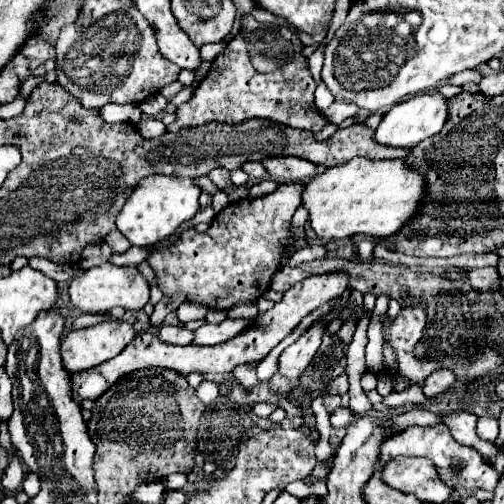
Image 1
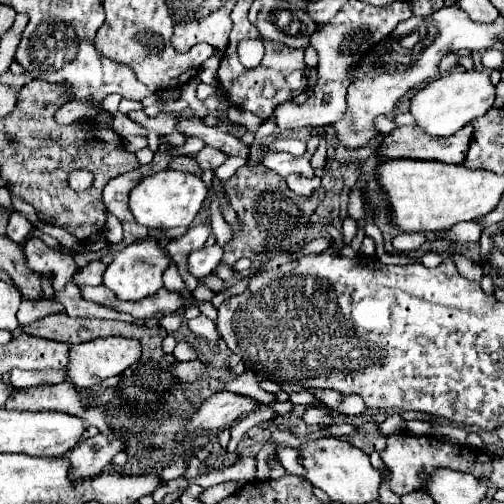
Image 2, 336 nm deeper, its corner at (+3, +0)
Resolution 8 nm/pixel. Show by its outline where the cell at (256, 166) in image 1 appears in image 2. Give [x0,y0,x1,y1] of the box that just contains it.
[191,146,227,170]

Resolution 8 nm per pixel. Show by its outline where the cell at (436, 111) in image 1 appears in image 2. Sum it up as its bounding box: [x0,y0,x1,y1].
[411,72,497,136]

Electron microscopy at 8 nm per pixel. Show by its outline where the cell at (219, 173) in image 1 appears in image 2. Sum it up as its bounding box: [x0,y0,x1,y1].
[169,156,201,174]

